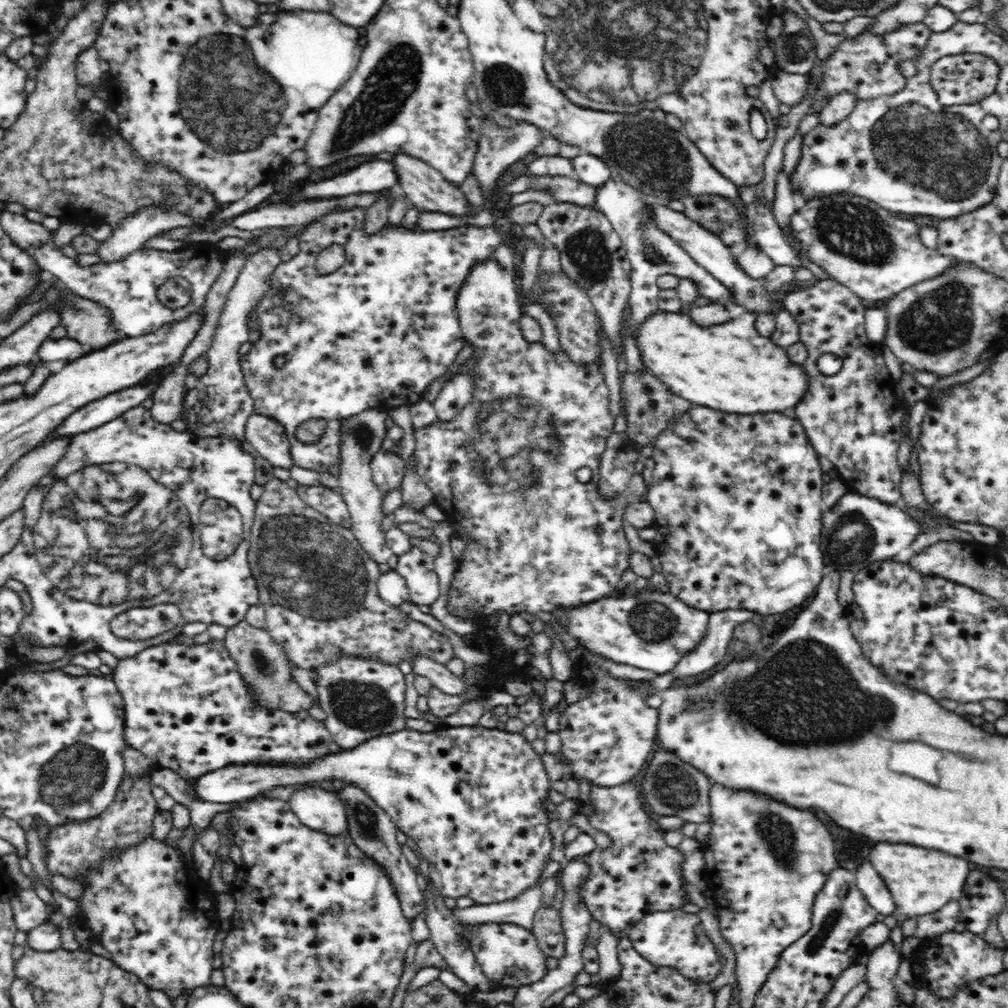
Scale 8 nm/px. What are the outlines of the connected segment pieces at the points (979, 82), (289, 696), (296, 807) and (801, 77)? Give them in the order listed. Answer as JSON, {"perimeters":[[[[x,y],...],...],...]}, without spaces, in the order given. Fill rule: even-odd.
{"perimeters":[[[[976,53],[942,56],[930,66],[931,86],[938,93],[938,100],[943,106],[978,104],[986,96],[994,94],[1000,76],[998,63]]],[[[245,620],[228,628],[223,640],[226,650],[236,663],[238,672],[246,685],[250,685],[250,693],[254,695],[254,703],[266,709],[282,709],[290,714],[309,711],[314,706],[314,696],[304,692],[292,677],[292,660],[282,645],[274,642],[266,629],[256,628]]],[[[318,786],[302,787],[287,803],[300,822],[312,830],[332,836],[347,832],[348,814],[336,792]]],[[[775,68],[771,80],[771,87],[776,98],[786,106],[796,106],[804,100],[808,76],[804,74],[790,74]]]]}

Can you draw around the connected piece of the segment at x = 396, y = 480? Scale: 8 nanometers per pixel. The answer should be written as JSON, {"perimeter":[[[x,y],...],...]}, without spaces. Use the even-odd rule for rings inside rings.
{"perimeter":[[[385,450],[377,452],[372,466],[373,480],[383,496],[392,490],[401,490],[405,462],[398,455]]]}

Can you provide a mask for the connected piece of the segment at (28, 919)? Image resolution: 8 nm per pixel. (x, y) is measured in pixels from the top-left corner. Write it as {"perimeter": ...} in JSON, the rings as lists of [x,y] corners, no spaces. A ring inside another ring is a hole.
{"perimeter":[[[17,889],[11,900],[13,919],[17,930],[28,932],[31,928],[48,922],[46,903],[36,895],[34,889]]]}

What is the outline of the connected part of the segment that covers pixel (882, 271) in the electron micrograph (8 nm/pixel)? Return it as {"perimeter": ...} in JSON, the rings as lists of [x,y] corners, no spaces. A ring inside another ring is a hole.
{"perimeter":[[[849,192],[805,201],[804,207],[790,219],[790,231],[796,237],[796,241],[800,241],[803,254],[808,256],[812,263],[822,268],[830,279],[843,284],[866,302],[887,301],[898,292],[922,280],[941,276],[951,267],[959,264],[953,256],[945,257],[937,249],[922,244],[919,228],[913,219],[894,216],[892,212],[878,208],[862,198],[854,198],[854,195],[850,195]]]}

